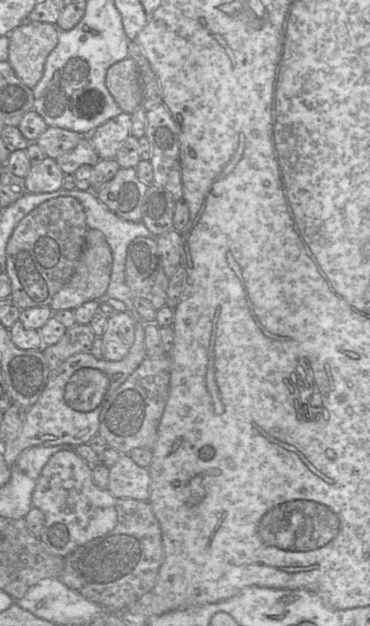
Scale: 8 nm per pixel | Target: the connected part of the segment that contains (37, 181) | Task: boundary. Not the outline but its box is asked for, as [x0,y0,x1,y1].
[25,156,63,194]

